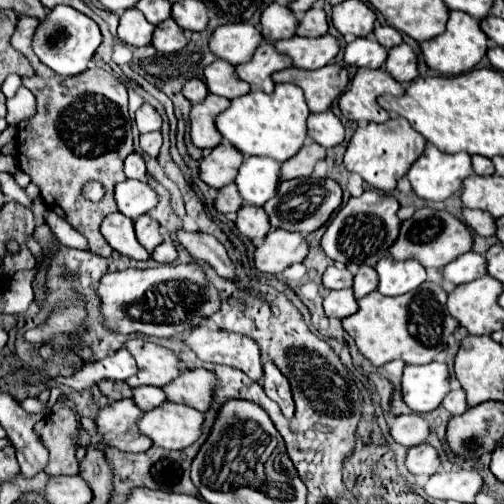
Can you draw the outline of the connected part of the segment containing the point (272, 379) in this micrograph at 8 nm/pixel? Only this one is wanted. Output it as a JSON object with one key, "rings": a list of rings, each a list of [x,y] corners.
{"rings":[[[272,362],[264,364],[264,392],[282,408],[282,414],[288,420],[294,416],[294,400],[290,394],[290,384]]]}

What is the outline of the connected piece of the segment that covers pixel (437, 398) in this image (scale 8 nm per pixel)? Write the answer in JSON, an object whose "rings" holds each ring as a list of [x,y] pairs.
{"rings":[[[444,362],[404,366],[402,396],[410,410],[426,414],[436,410],[450,390],[450,374]]]}

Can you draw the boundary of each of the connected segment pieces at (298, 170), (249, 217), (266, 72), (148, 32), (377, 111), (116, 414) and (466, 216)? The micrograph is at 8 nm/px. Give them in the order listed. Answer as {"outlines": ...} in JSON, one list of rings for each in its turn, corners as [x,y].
{"outlines":[[[[306,144],[302,146],[288,162],[282,164],[280,168],[280,178],[282,180],[292,180],[292,178],[302,178],[310,176],[314,170],[314,164],[318,160],[324,160],[326,150],[318,144]]],[[[242,206],[238,210],[238,216],[236,216],[236,228],[242,236],[250,238],[254,244],[260,244],[264,240],[264,236],[268,234],[270,230],[270,222],[268,222],[268,216],[262,208],[258,206]]],[[[262,42],[248,62],[236,66],[236,74],[252,88],[270,94],[274,90],[274,82],[270,78],[272,72],[284,70],[288,66],[292,66],[292,60],[288,56],[278,54],[272,42]]],[[[130,8],[120,16],[120,26],[118,26],[118,38],[124,44],[130,46],[144,46],[150,44],[154,26],[150,22],[144,20],[144,16],[140,14],[140,10]]],[[[358,68],[350,82],[350,88],[340,96],[340,112],[350,122],[386,122],[388,112],[382,110],[376,102],[376,98],[386,92],[390,92],[392,96],[400,96],[404,94],[404,88],[394,82],[384,68]]],[[[116,400],[100,408],[96,416],[96,428],[104,444],[118,448],[120,452],[146,452],[152,440],[138,434],[136,418],[144,414],[132,400]]],[[[462,208],[462,222],[480,236],[494,236],[494,232],[496,232],[494,218],[484,210]]]]}

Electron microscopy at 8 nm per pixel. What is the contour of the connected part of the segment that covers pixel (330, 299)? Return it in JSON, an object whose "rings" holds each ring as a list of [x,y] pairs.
{"rings":[[[336,290],[324,298],[324,312],[328,318],[346,318],[358,310],[352,290]]]}

